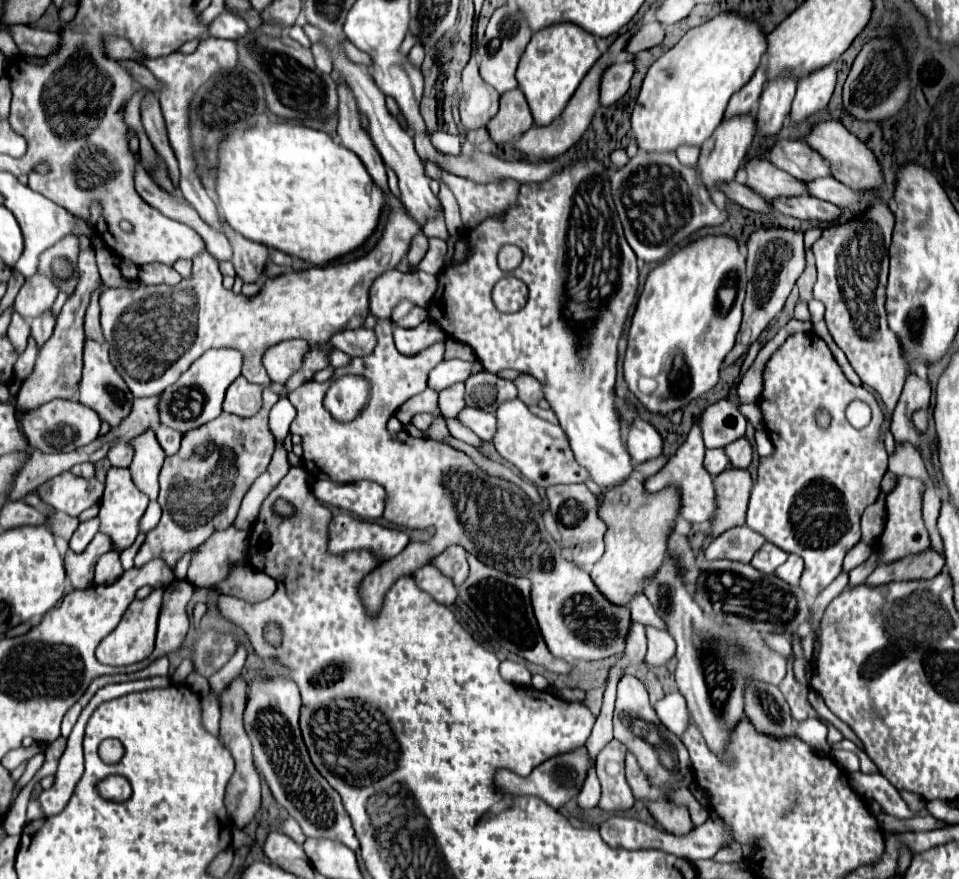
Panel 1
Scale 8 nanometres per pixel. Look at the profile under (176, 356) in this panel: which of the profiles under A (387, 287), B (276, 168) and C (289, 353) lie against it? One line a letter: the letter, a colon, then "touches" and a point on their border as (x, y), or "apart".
A: touches (371, 286)
B: touches (321, 265)
C: touches (275, 344)

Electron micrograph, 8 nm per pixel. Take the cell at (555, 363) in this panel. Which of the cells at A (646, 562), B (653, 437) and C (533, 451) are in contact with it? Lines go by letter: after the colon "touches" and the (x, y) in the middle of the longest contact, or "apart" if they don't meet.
A: touches (617, 484)
B: touches (628, 453)
C: touches (573, 450)

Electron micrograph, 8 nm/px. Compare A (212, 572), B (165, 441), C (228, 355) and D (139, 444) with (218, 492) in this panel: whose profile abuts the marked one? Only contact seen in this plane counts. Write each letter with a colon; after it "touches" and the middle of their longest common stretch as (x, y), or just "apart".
A: touches (210, 535)
B: touches (179, 448)
C: touches (203, 424)
D: touches (158, 478)

